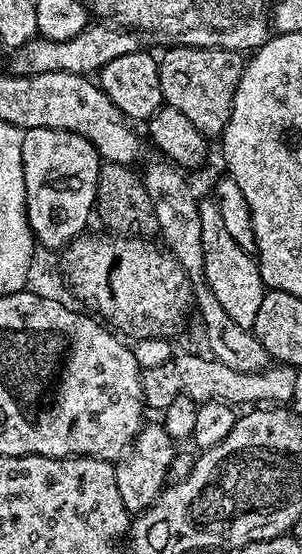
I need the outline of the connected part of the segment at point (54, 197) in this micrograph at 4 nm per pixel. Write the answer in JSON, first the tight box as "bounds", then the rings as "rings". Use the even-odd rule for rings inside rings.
{"bounds":[21,129,101,249],"rings":[[[29,129],[23,132],[21,161],[25,169],[25,193],[27,194],[27,224],[40,248],[62,249],[88,230],[87,222],[93,219],[97,177],[101,160],[97,149],[85,137],[61,129]]]}

